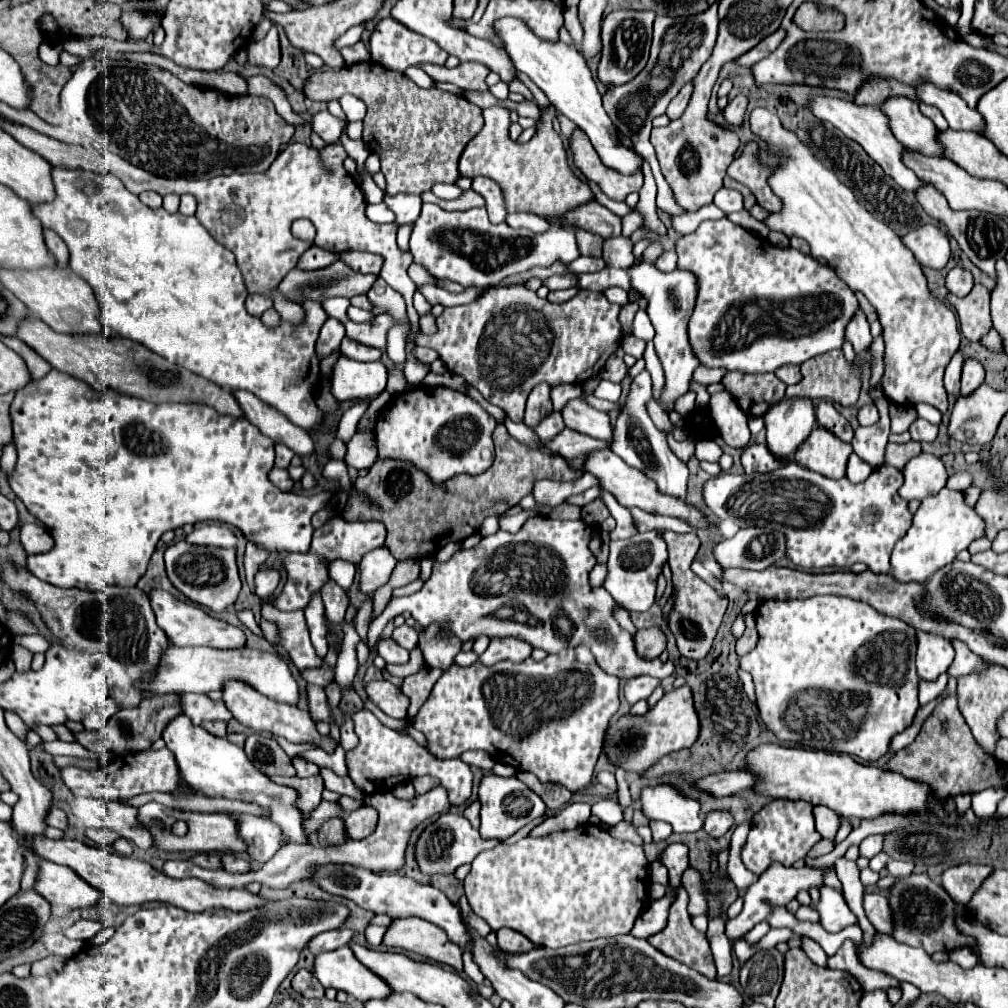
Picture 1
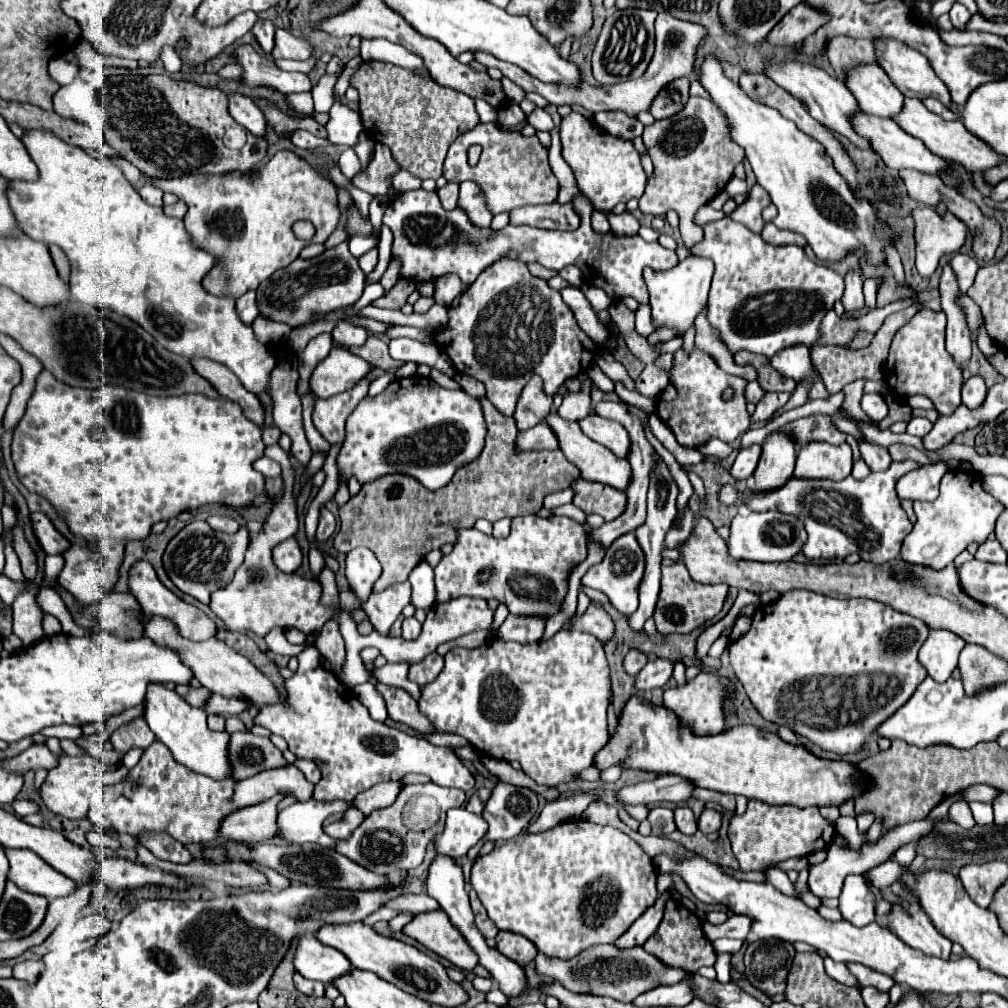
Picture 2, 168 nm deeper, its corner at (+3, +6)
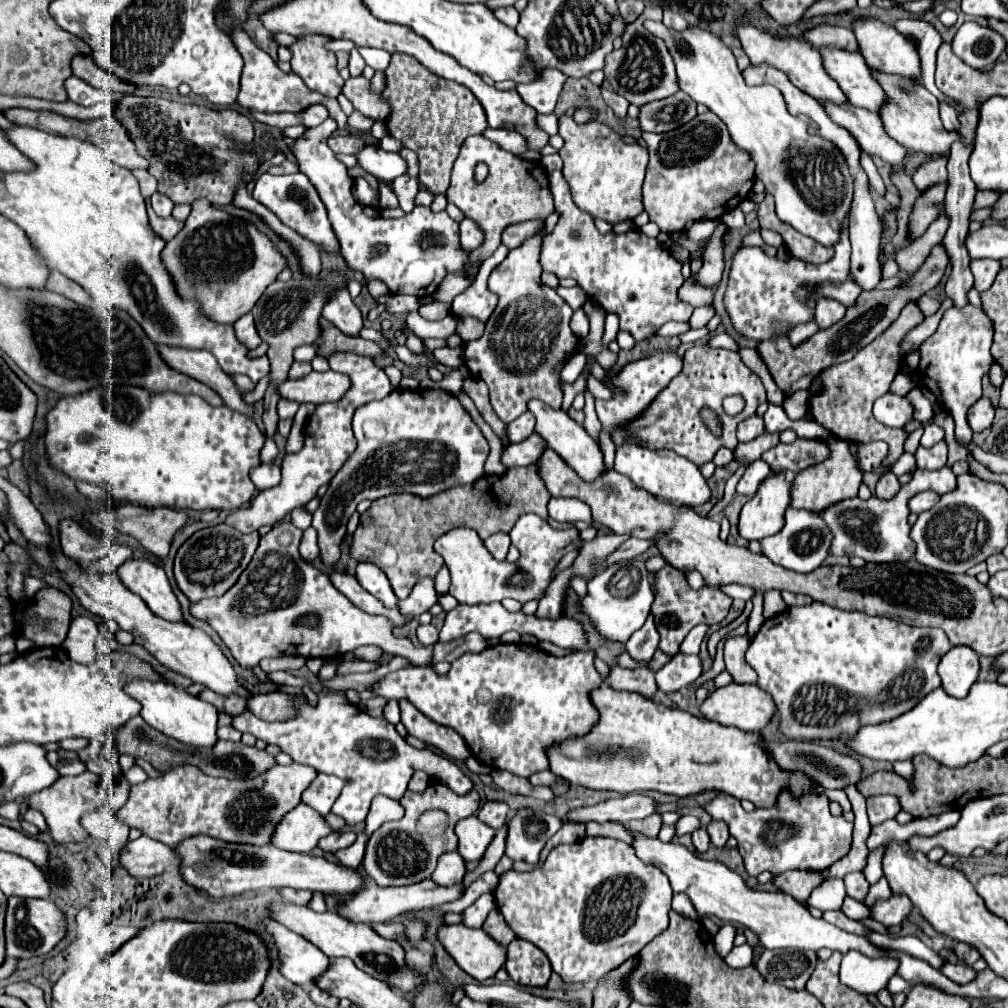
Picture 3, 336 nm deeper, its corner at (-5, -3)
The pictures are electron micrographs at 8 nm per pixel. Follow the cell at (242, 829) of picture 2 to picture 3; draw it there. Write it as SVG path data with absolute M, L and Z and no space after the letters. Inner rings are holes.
M300 804L300 808L294 808L294 812L288 812L286 820L278 824L278 832L274 832L272 844L288 852L306 854L312 848L316 848L322 836L328 836L330 832L332 828L322 814L314 812L306 804Z

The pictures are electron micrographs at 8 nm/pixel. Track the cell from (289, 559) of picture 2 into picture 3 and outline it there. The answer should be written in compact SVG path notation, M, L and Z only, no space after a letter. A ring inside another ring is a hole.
M310 526L304 530L304 536L302 536L302 542L300 542L300 554L306 558L306 560L314 560L318 558L320 554L320 548L318 548L318 542L316 542L316 530Z

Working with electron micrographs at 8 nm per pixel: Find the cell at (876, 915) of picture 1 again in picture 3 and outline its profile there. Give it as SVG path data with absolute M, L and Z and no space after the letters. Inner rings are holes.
M946 962L942 966L942 974L946 978L950 978L952 982L956 984L968 984L976 978L976 972L972 966L966 966L966 964L952 964L952 962Z

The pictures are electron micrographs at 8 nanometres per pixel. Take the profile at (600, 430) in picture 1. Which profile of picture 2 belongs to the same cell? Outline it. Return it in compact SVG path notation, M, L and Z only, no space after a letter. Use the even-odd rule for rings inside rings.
M594 413L594 415L588 415L588 417L580 419L578 425L590 439L608 447L614 455L618 455L618 457L628 455L630 439L628 439L626 429L620 423L614 423L612 419L606 419L606 417Z

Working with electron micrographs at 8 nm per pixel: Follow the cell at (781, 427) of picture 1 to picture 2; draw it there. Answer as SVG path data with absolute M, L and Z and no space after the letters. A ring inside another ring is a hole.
M774 431L766 435L762 443L760 463L752 475L752 491L768 491L770 487L780 487L790 479L796 461L796 439L786 431Z

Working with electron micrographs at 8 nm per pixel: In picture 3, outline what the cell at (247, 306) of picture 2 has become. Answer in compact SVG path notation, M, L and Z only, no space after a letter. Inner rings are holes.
M246 314L242 316L240 320L234 322L234 332L236 332L236 338L248 348L248 350L254 350L256 346L260 346L260 336L254 328L254 320L252 320L252 314Z

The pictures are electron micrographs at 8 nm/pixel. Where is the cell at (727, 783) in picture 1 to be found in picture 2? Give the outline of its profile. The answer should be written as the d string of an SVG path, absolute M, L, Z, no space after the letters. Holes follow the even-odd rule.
M660 775L654 781L630 785L618 791L618 803L656 803L656 801L688 801L696 785L678 775Z

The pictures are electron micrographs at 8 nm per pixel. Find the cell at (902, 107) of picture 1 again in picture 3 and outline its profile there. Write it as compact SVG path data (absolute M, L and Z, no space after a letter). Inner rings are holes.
M824 46L820 48L820 56L824 70L834 80L838 80L838 86L842 88L852 106L862 106L866 110L878 112L878 108L886 100L886 94L870 74L868 64L858 52L846 52L836 46Z

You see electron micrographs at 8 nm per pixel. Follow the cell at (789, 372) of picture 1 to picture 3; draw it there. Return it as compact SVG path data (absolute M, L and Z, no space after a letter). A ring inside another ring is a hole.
M812 318L812 320L808 320L808 322L802 322L802 324L796 324L794 328L790 328L788 338L792 340L792 344L800 344L802 340L808 340L814 332L818 332L816 318Z

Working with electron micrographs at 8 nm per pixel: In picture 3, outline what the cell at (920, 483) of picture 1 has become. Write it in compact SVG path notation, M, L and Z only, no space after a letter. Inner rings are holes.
M920 492L920 494L916 494L916 496L910 500L910 510L912 510L914 514L920 514L920 512L932 508L932 506L938 502L938 498L940 498L940 496L934 494L934 492Z

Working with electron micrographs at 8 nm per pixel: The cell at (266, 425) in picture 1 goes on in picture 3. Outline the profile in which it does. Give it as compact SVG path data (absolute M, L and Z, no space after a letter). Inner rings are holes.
M158 344L156 348L162 360L170 368L210 386L214 392L220 394L220 398L230 410L252 416L252 408L242 402L240 390L236 388L230 374L226 374L218 366L218 362L208 350L188 350L188 348L174 348L174 346L164 346L164 344Z

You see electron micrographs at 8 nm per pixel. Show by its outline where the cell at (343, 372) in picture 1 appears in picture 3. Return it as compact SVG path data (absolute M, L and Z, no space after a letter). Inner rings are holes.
M310 372L304 378L292 380L286 378L282 384L278 384L278 394L284 400L294 402L312 402L312 404L324 404L324 402L338 402L338 398L344 396L346 388L350 386L350 380L338 372Z

